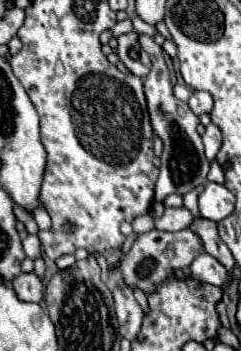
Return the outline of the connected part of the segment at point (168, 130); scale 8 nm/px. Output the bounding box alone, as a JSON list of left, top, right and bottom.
[139,35,209,201]

